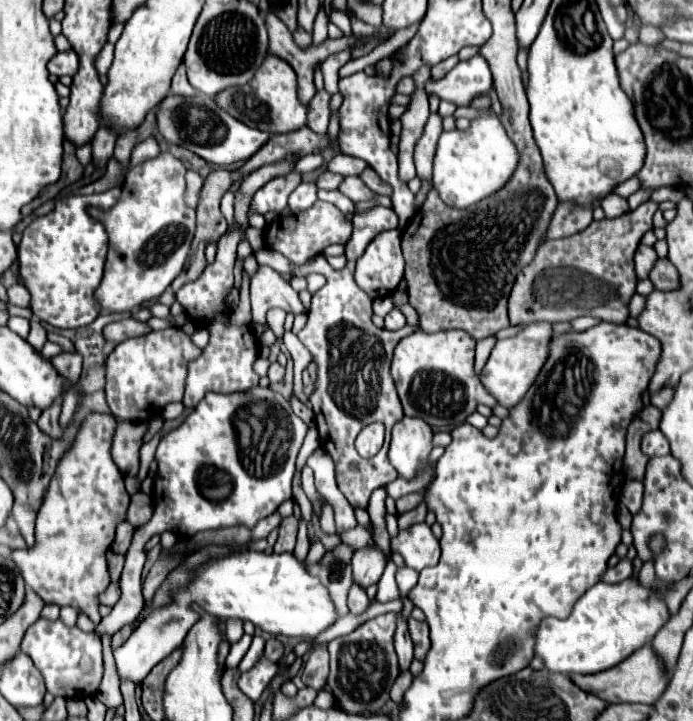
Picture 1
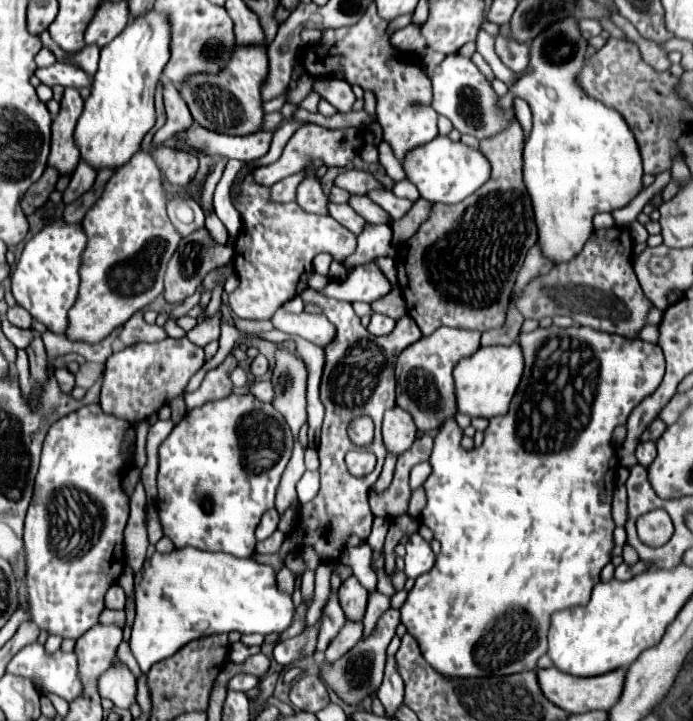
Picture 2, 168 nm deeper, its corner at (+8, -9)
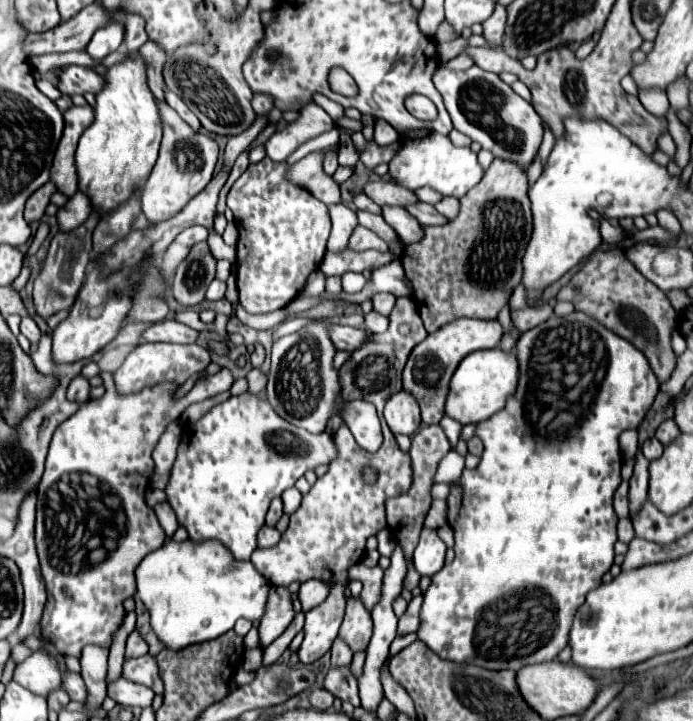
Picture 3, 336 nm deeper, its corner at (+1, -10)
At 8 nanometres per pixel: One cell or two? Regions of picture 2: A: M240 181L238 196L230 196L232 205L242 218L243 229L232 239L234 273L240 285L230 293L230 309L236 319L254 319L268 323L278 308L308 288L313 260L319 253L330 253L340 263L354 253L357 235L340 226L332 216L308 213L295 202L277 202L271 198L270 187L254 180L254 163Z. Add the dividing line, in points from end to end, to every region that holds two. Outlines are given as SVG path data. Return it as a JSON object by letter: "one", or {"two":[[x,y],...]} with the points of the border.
{"A":"one"}

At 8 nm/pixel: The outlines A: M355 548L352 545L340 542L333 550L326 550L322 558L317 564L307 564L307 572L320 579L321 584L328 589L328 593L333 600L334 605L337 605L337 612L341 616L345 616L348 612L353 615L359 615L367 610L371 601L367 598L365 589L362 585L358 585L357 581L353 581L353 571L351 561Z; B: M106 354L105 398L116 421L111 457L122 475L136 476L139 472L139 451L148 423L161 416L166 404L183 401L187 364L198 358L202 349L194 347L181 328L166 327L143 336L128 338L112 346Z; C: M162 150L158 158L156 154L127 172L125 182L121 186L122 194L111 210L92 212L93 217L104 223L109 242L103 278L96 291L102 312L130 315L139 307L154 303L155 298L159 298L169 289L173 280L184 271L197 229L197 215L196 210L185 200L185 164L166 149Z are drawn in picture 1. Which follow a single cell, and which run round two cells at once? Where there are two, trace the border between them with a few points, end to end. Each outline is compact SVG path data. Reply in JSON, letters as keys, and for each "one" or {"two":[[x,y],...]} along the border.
{"A":{"two":[[353,581],[346,592],[346,605],[349,611]]},"B":{"two":[[116,420],[145,421],[147,423]]},"C":"one"}

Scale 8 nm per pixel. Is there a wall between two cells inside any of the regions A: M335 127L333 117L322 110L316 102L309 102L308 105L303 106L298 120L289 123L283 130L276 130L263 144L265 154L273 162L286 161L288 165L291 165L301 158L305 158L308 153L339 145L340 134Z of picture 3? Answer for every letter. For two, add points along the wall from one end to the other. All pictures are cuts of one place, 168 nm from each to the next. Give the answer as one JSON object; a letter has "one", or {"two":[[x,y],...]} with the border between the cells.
{"A":{"two":[[334,128],[332,127],[305,140],[285,160]]}}

